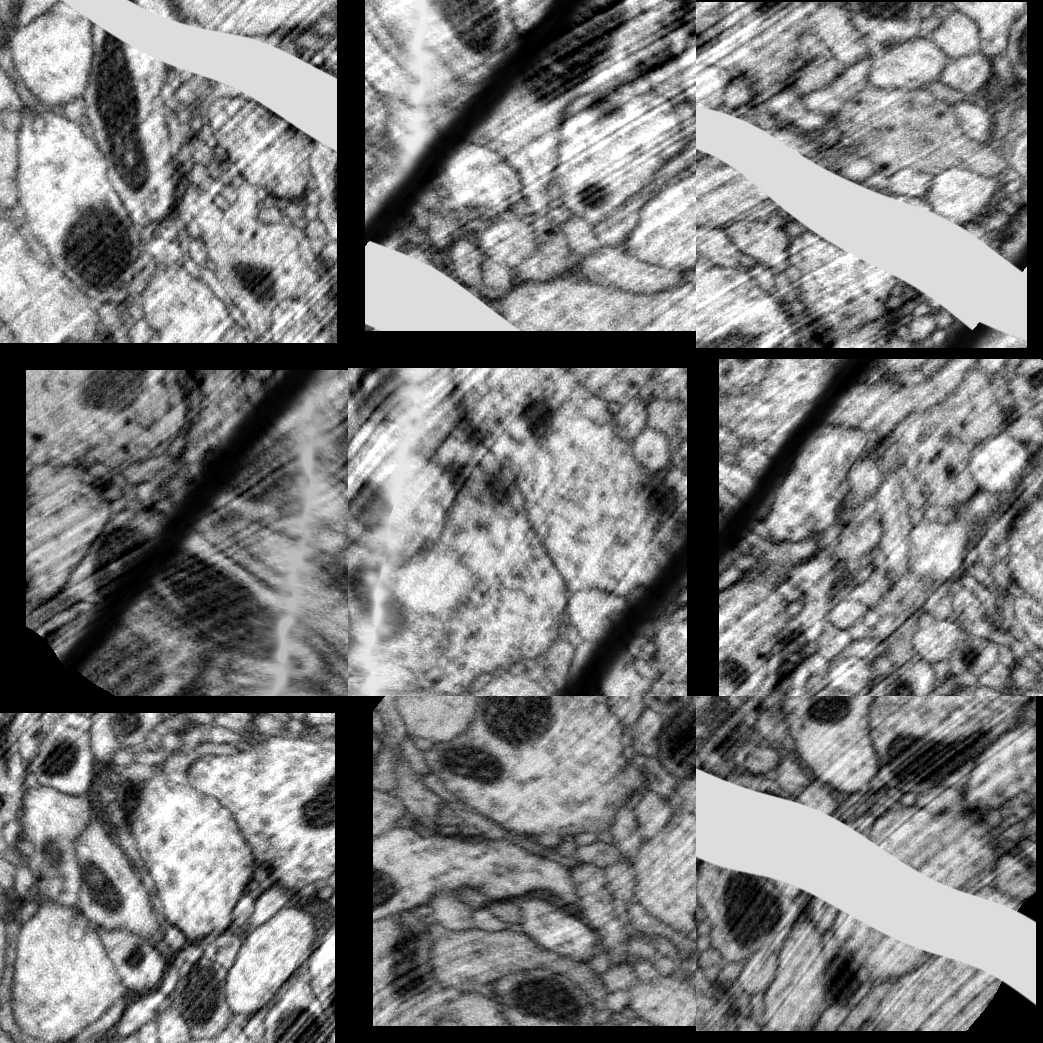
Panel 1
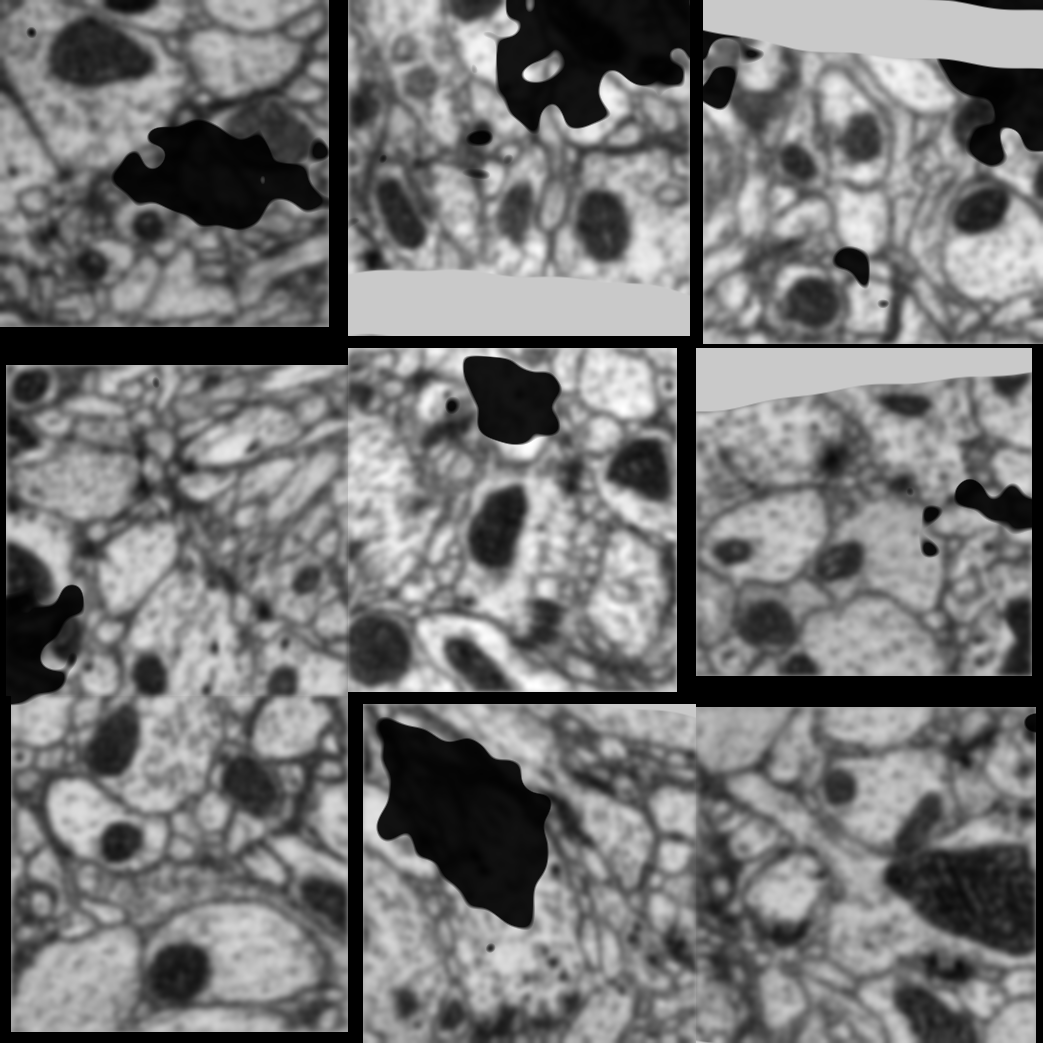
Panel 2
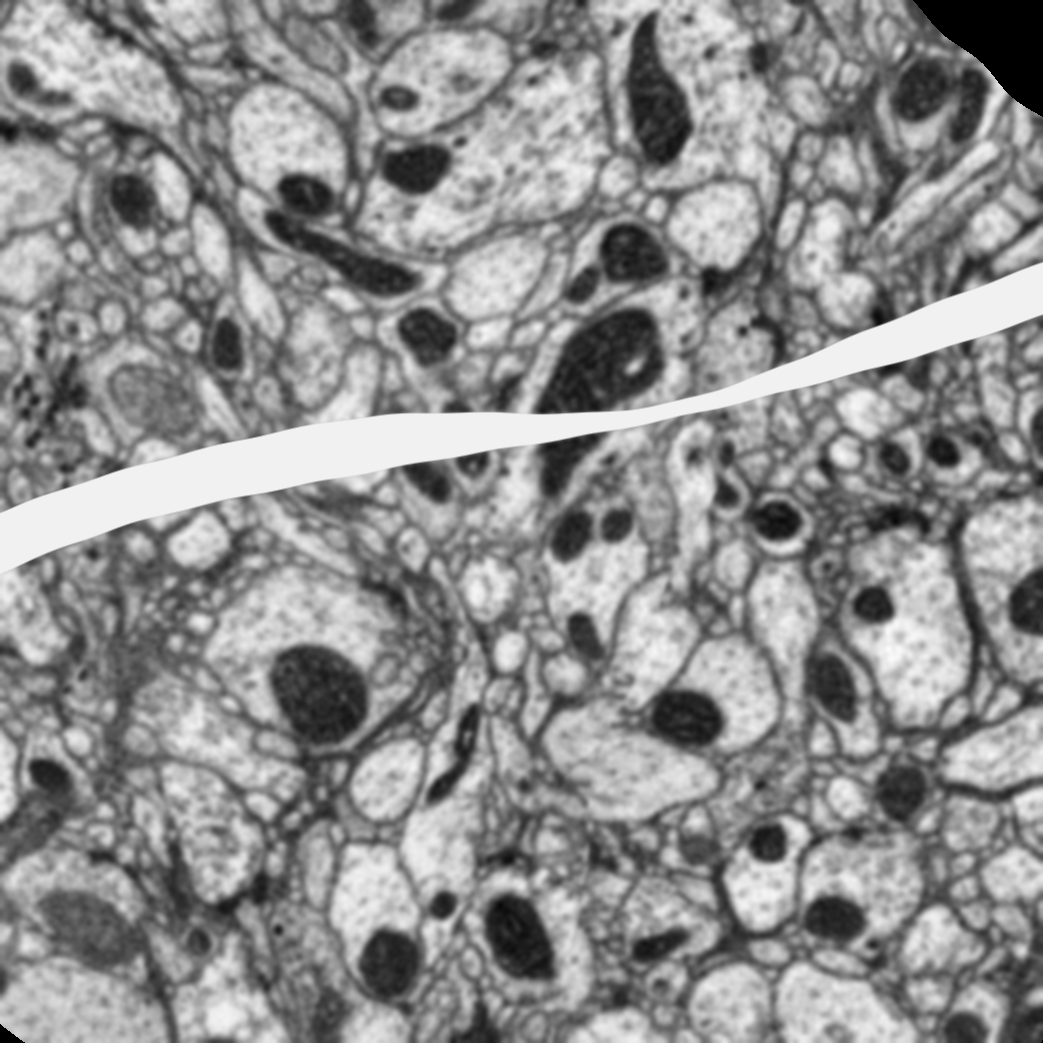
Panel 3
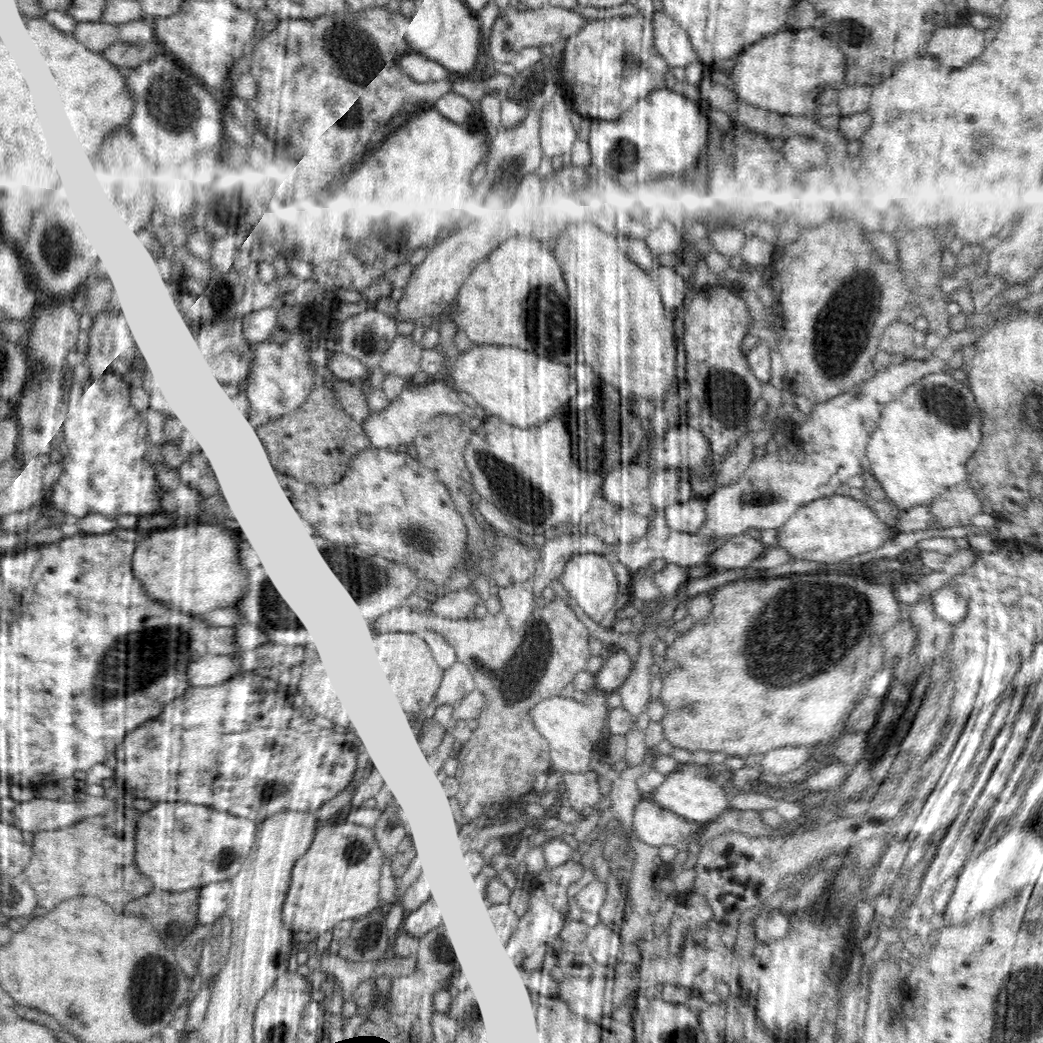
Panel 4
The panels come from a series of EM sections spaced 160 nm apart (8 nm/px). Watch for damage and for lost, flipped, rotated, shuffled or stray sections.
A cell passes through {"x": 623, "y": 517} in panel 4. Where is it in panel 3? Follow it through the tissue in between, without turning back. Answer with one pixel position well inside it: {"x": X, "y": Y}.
{"x": 508, "y": 651}

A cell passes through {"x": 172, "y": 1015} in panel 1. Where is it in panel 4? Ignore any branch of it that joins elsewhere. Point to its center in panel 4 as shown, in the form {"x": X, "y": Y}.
{"x": 556, "y": 130}

